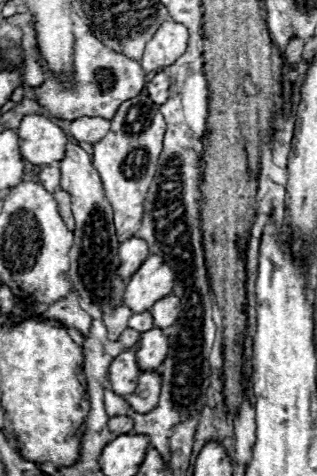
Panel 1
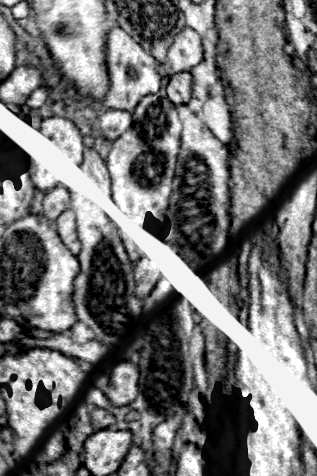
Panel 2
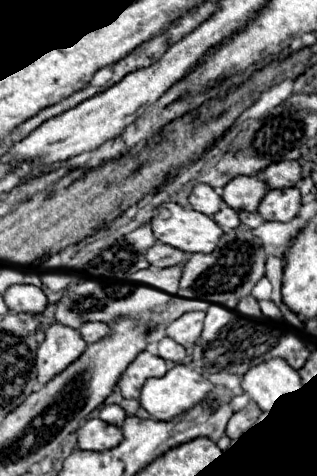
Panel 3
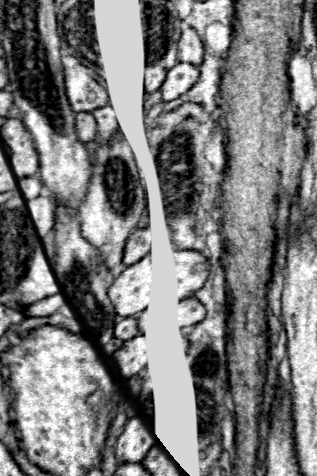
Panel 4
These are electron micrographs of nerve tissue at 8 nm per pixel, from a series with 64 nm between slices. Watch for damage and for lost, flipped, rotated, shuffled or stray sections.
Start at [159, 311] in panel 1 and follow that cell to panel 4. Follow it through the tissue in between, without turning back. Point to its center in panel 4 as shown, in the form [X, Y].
[188, 313]

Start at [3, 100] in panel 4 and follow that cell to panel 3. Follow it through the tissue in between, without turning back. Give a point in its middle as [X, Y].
[113, 413]

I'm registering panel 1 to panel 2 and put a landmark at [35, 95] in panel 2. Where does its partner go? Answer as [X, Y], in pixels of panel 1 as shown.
[20, 92]

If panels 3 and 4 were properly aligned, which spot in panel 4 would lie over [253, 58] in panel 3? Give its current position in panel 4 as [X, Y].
[270, 425]

